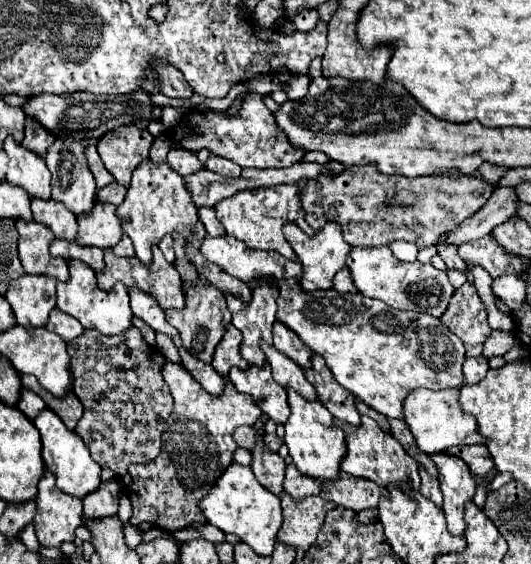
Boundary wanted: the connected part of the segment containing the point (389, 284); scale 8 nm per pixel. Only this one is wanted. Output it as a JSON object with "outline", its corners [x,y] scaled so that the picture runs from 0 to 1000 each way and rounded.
{"outline":[[[733,436],[661,440],[661,450],[653,454],[653,475],[661,479],[665,500],[684,525],[721,532],[729,543],[748,550],[785,550],[819,564],[827,564],[838,553],[846,528],[857,514],[838,482],[815,475],[812,468],[793,468],[789,461],[748,461],[736,450]]]}

